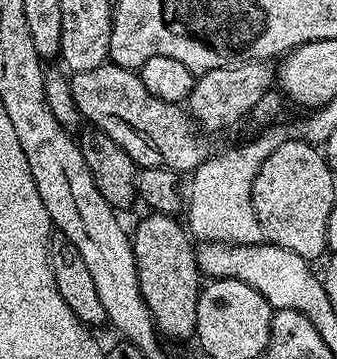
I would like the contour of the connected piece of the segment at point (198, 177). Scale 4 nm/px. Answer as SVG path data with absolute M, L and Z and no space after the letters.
M266 128L260 132L263 134L255 138L254 141L247 145L241 145L238 149L227 149L223 153L214 152L200 167L193 170L191 174L193 182L189 185L189 193L187 189L187 213L189 209L187 229L194 238L201 237L197 239L202 242L222 241L232 245L262 244L263 234L253 206L253 184L255 183L255 175L259 175L259 167L263 167L263 163L267 163L267 155L271 155L271 151L275 151L275 147L279 147L284 141L290 140L291 133L285 129L277 128Z

